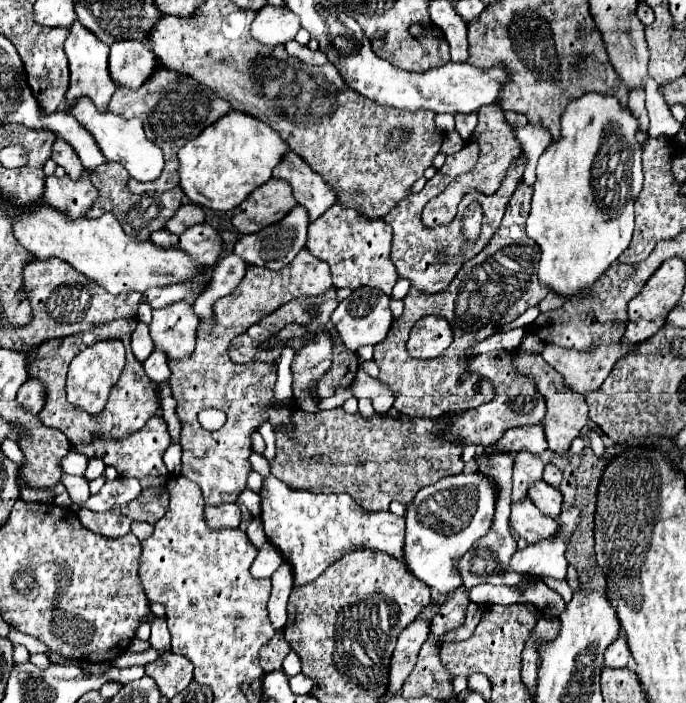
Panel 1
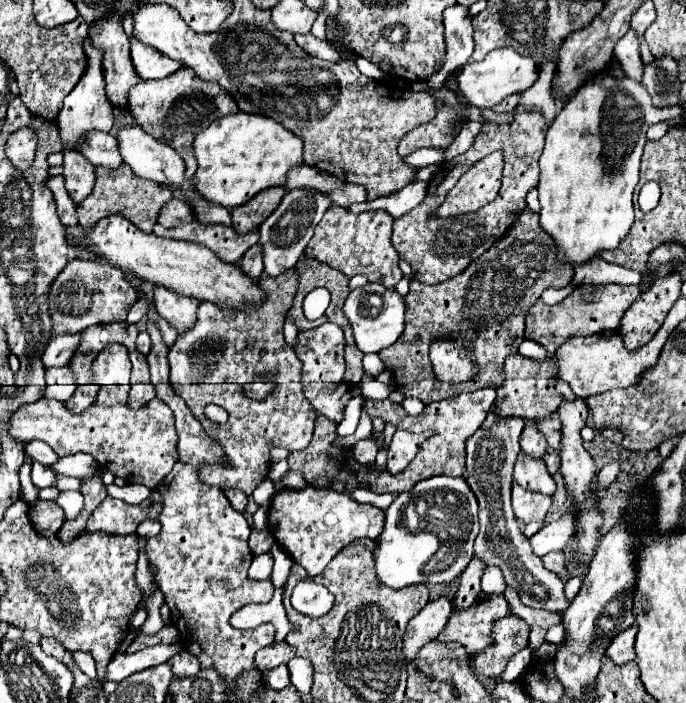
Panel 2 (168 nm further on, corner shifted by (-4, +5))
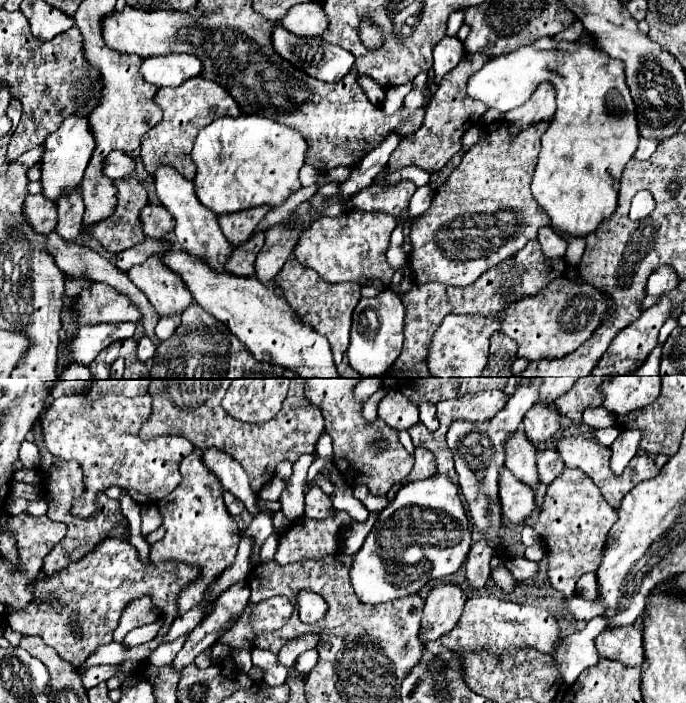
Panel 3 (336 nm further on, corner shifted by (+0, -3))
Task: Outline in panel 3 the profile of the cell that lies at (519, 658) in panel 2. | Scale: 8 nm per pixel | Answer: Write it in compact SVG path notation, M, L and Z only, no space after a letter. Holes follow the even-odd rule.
M598 616L592 622L588 622L584 630L574 632L557 643L552 657L560 671L564 686L572 686L572 682L580 676L582 670L594 666L600 660L598 650L594 646L594 638L606 628L606 620Z

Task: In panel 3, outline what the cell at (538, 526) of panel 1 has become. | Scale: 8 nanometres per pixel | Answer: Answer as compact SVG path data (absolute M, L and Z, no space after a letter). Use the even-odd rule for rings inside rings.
M502 468L500 476L500 500L502 500L502 514L514 524L524 524L536 508L532 488L516 480L512 472L506 468Z

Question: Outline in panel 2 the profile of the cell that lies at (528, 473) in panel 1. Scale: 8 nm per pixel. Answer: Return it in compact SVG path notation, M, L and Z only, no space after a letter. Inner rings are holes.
M526 420L526 426L524 426L522 438L520 438L520 446L526 454L530 454L534 458L542 458L548 444L546 444L546 438L542 436L542 432L538 432L536 424L538 424L536 420Z

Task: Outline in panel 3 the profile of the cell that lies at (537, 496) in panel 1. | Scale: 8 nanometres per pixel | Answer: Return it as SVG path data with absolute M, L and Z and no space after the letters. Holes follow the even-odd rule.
M522 430L516 432L506 444L506 468L526 486L538 484L536 470L536 446L522 436Z

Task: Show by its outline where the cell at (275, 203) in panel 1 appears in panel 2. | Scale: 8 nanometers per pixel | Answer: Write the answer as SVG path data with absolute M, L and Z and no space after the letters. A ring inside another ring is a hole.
M270 188L266 192L260 192L258 196L254 196L254 200L246 202L244 206L234 208L232 210L232 228L238 234L246 234L246 232L260 228L262 220L266 220L266 216L270 216L270 212L274 212L274 208L280 204L284 194L286 194L284 188Z

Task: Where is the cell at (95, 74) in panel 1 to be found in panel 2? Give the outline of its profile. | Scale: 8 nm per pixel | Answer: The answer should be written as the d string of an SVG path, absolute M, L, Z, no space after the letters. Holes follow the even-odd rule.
M84 40L84 52L88 56L88 68L82 76L82 80L76 84L76 88L64 98L64 108L60 110L56 124L62 136L62 150L80 150L82 140L86 140L88 132L100 130L100 132L110 132L114 124L114 114L112 114L112 104L106 98L104 90L104 72L102 72L102 54L96 50L90 40Z

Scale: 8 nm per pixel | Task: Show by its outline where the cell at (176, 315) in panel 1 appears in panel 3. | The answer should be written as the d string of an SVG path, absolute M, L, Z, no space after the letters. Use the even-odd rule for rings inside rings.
M154 254L144 264L130 268L128 276L148 296L160 318L180 316L194 302L180 276L162 264L160 254Z

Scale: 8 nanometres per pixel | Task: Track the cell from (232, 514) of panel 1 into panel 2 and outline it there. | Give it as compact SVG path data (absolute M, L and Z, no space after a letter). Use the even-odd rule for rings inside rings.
M228 488L228 490L224 490L224 494L226 494L226 498L230 500L230 504L234 506L234 510L238 510L238 512L244 512L248 498L246 498L246 494L244 494L242 490L236 490L236 488Z

